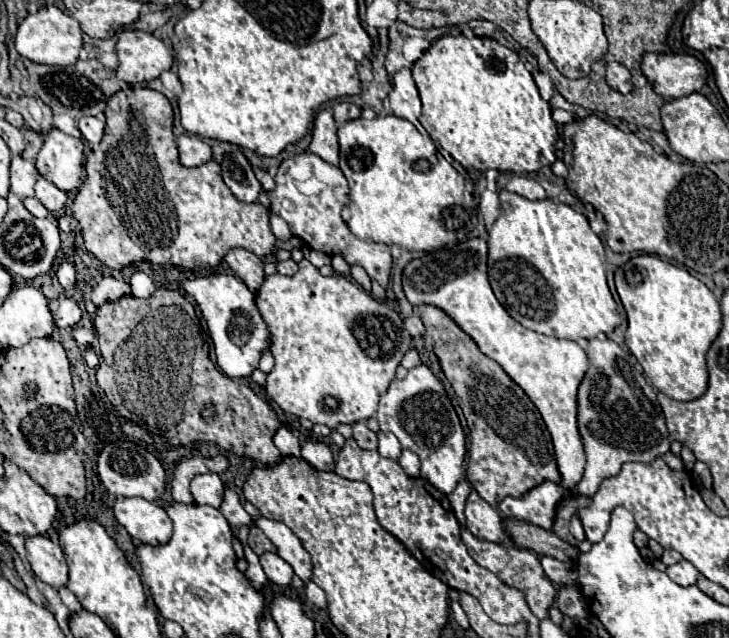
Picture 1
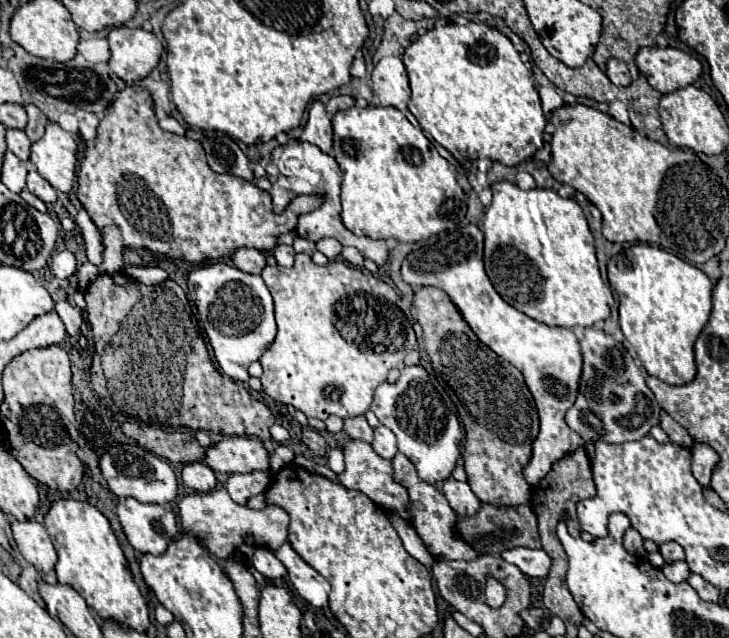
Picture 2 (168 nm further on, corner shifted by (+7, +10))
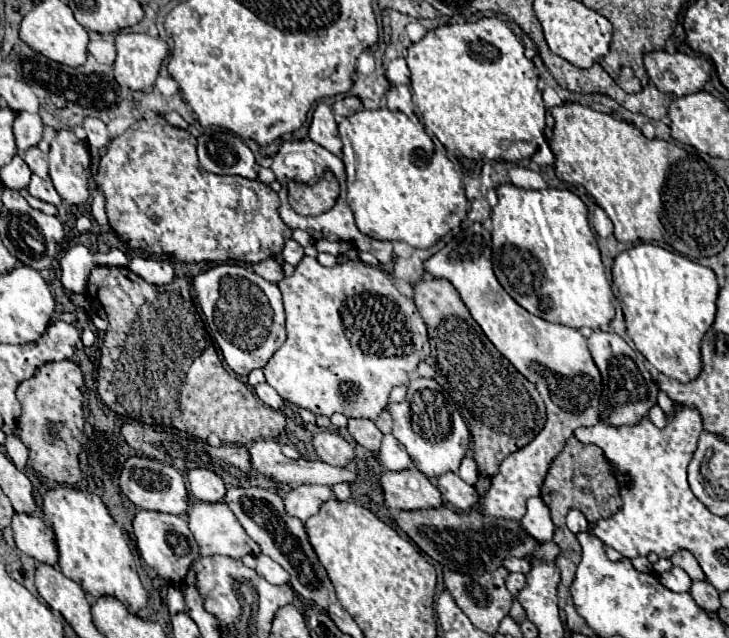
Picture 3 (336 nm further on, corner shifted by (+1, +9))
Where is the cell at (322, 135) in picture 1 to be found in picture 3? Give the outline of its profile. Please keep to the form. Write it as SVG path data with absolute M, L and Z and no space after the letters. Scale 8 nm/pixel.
M318 103L314 119L310 125L310 139L334 155L342 153L342 141L338 135L338 125L334 121L332 109L326 103Z

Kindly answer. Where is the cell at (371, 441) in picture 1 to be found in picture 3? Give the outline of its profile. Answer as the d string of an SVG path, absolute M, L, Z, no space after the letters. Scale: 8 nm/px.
M348 419L348 433L364 449L378 453L382 443L382 433L370 419Z

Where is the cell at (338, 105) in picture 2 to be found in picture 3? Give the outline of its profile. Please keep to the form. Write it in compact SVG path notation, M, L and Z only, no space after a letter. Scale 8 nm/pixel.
M346 95L344 99L336 101L336 103L332 105L332 109L334 109L334 115L338 115L338 117L348 117L348 115L352 115L352 113L356 113L356 111L362 109L362 102L358 97Z

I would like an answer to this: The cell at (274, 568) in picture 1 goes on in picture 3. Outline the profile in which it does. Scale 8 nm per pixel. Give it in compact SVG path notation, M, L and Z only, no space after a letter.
M258 555L256 573L262 575L272 585L284 585L290 579L290 575L276 561L272 561L268 555Z

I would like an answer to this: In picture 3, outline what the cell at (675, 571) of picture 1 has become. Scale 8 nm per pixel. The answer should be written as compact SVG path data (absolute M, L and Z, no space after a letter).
M672 567L670 571L662 573L662 575L660 575L660 581L662 581L662 585L666 585L668 589L674 589L674 591L678 591L678 593L688 591L690 585L692 585L690 575L688 575L684 569L680 569L680 567Z

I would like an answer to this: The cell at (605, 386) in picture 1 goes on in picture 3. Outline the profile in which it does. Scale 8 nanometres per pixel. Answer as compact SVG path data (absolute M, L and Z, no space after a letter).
M594 331L588 337L588 351L600 369L602 375L602 397L600 397L600 423L622 427L622 425L636 425L644 417L648 417L650 409L656 405L658 385L652 379L650 371L646 369L646 359L634 351L620 335Z

